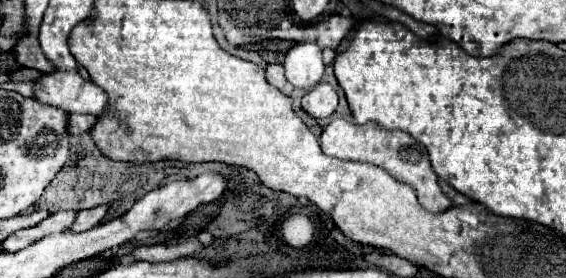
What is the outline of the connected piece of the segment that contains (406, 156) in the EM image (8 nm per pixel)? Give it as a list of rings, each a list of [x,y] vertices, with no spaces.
[[[333,119],[321,133],[319,137],[321,149],[327,155],[333,155],[337,159],[349,159],[349,161],[365,161],[373,163],[377,167],[383,167],[389,171],[395,179],[407,181],[409,185],[415,185],[415,191],[419,195],[419,203],[423,207],[429,207],[433,213],[447,211],[451,207],[451,201],[445,197],[437,183],[437,175],[431,169],[427,149],[415,141],[409,133],[405,131],[389,131],[377,123],[365,123],[365,125],[355,125],[345,119]]]

